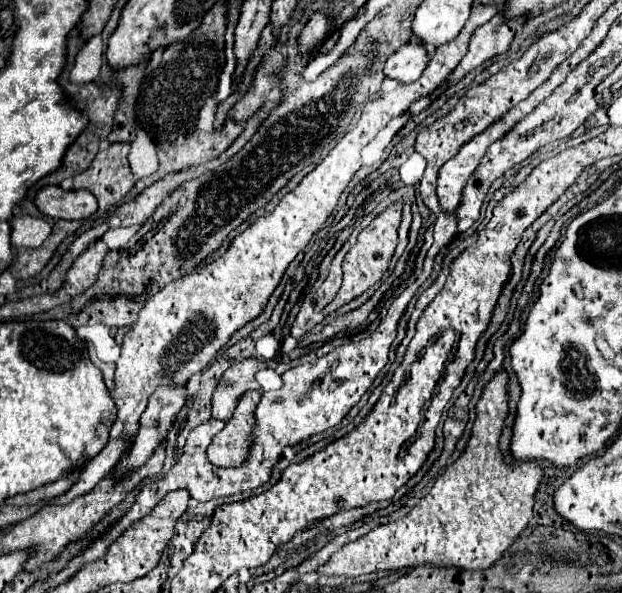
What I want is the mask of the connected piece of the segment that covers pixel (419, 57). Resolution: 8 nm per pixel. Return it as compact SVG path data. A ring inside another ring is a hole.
M408 42L396 50L384 64L384 76L400 84L410 84L422 76L428 64L428 52L418 42Z

